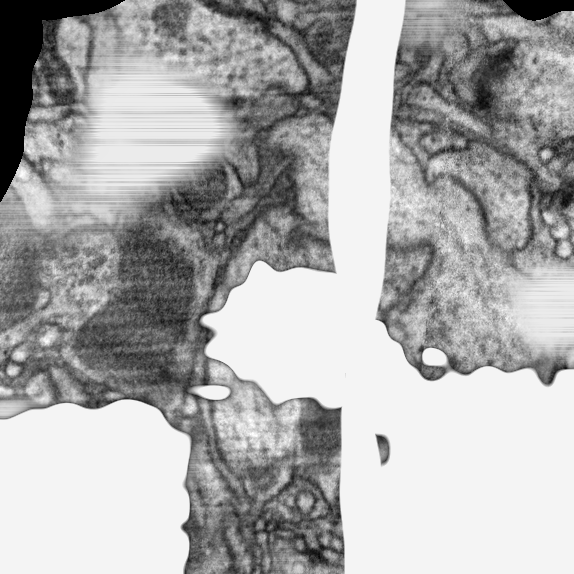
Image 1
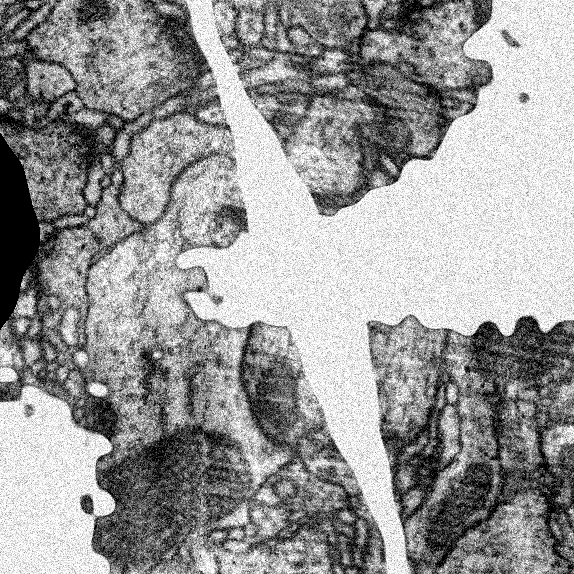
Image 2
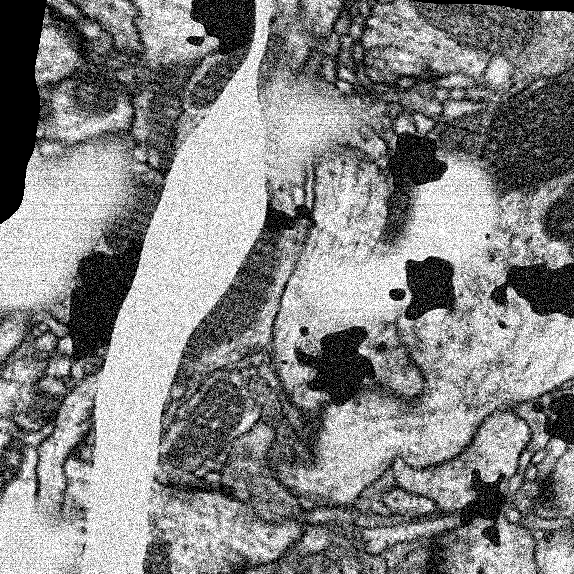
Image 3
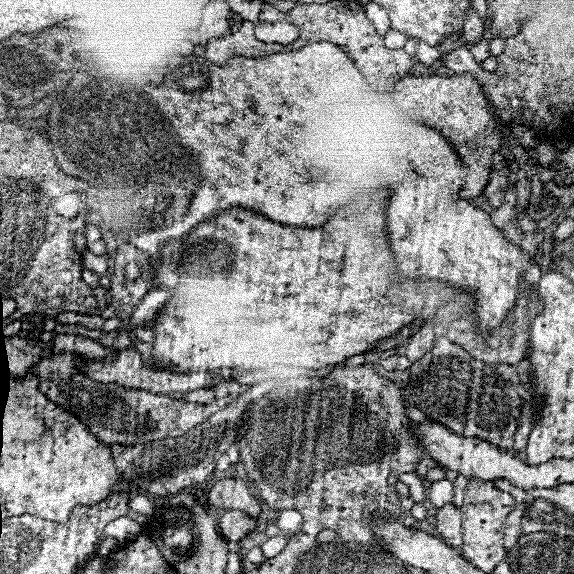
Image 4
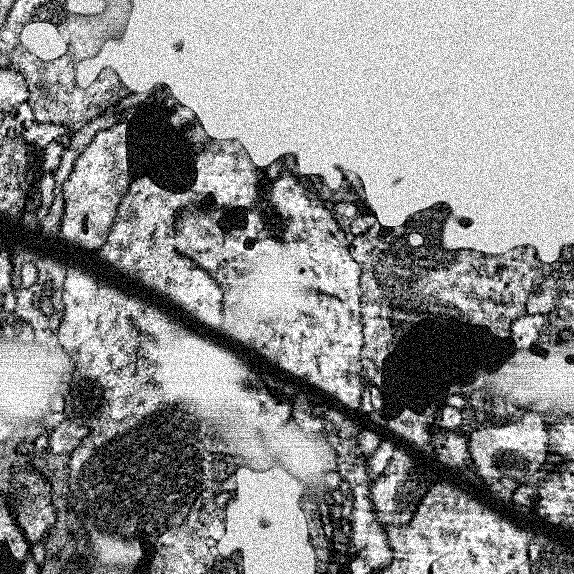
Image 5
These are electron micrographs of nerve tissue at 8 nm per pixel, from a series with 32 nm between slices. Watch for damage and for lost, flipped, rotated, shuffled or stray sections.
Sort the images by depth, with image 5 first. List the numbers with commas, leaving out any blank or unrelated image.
5, 2, 3, 1, 4

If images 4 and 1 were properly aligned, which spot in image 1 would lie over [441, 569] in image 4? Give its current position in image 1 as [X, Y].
[20, 185]

